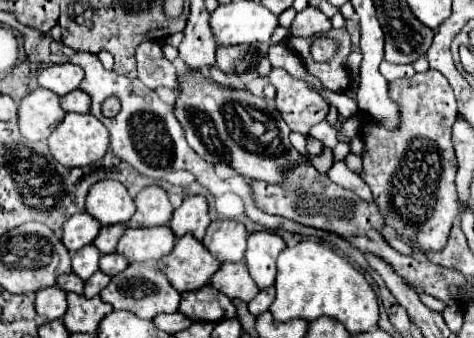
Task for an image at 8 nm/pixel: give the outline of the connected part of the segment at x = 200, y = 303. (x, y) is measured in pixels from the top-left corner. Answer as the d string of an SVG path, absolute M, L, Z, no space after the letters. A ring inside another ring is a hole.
M204 286L200 290L182 294L178 310L192 320L206 320L206 322L220 322L224 318L236 316L232 300L226 298L222 292L214 290L212 286Z

